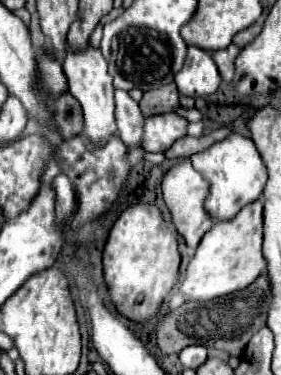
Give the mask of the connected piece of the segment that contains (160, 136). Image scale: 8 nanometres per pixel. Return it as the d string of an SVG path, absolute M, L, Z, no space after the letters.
M175 113L151 115L151 117L145 117L141 145L145 151L163 153L185 133L187 133L187 121L183 117L179 117Z

